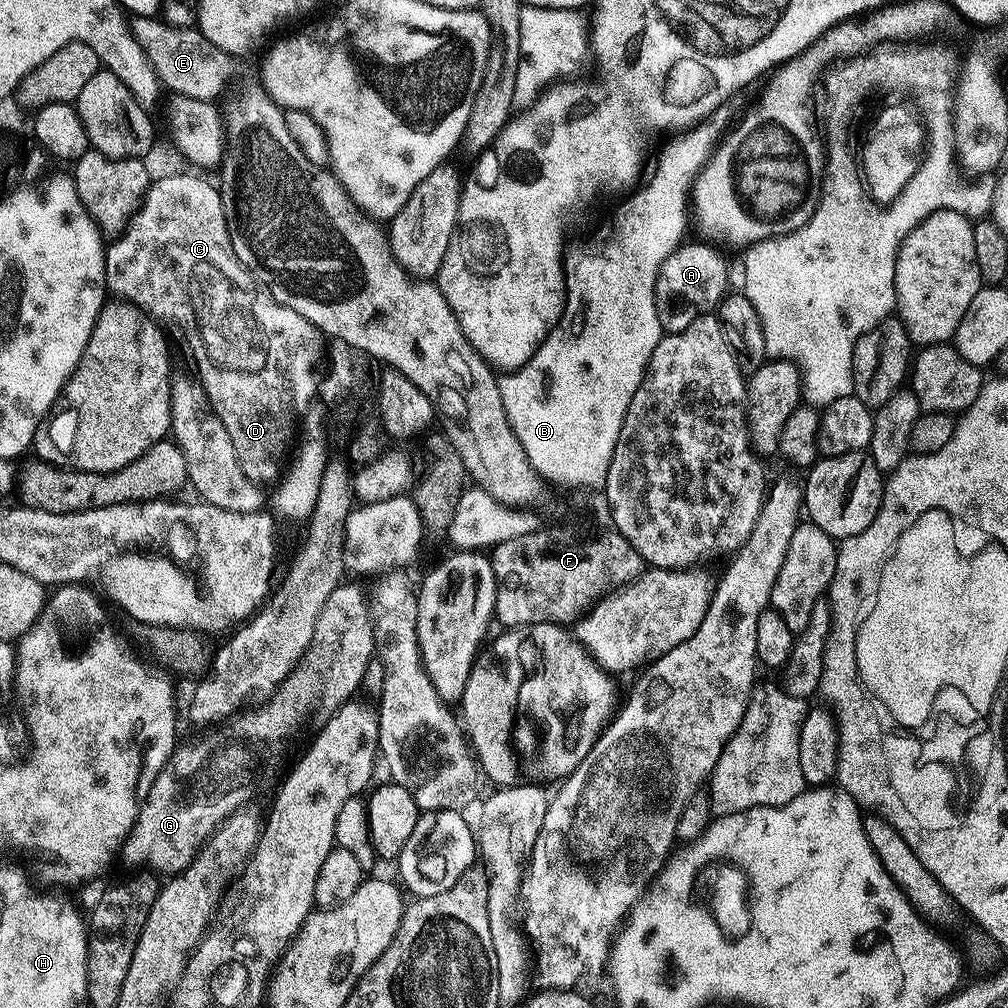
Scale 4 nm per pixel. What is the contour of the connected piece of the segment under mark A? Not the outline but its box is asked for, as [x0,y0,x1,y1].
[656,243,729,333]

